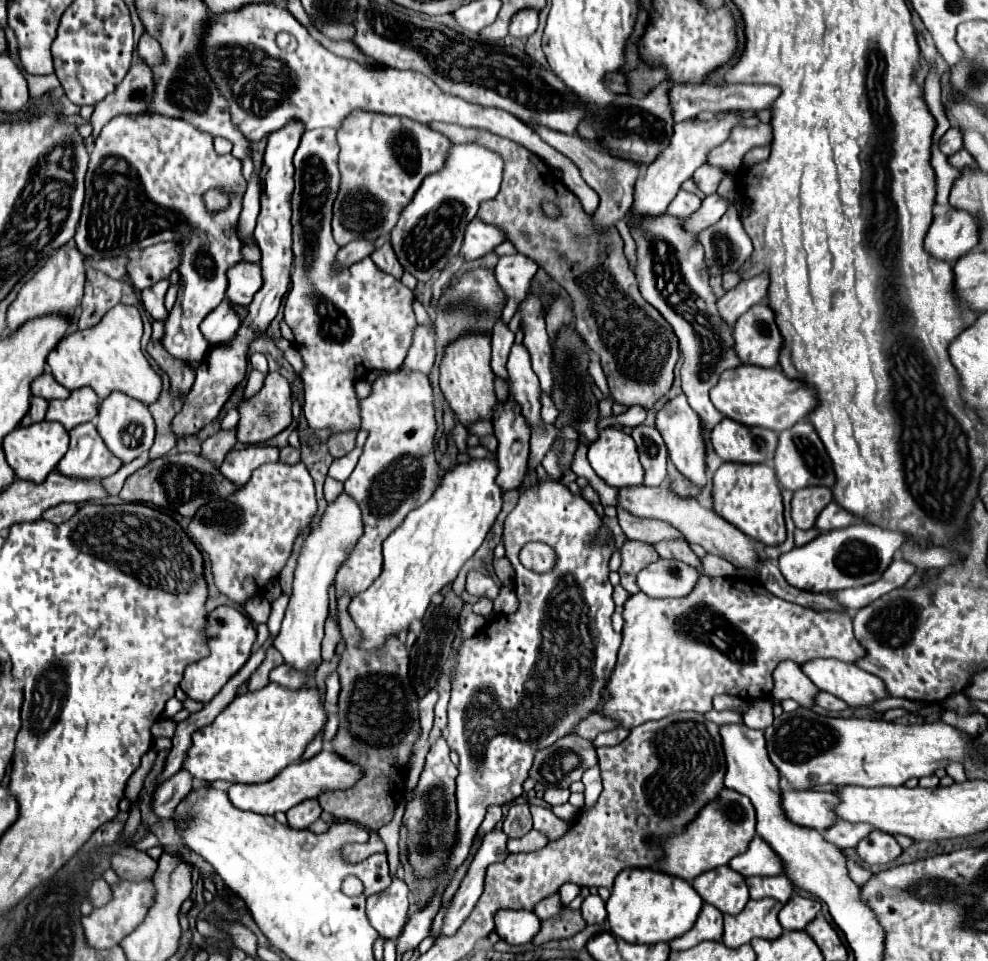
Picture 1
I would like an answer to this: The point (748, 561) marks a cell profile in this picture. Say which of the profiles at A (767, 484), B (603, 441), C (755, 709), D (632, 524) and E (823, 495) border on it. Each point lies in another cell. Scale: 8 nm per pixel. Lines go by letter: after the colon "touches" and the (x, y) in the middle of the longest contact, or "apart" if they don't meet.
A: touches (731, 523)
B: touches (629, 485)
C: apart
D: touches (654, 519)
E: apart

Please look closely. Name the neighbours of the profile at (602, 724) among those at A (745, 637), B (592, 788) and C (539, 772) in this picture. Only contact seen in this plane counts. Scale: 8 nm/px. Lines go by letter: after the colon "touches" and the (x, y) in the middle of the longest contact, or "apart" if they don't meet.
A: touches (607, 717)
B: apart
C: touches (581, 737)

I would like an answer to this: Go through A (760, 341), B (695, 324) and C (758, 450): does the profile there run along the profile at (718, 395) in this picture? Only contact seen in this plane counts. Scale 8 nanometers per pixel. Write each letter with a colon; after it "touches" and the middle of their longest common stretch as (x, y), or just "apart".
A: touches (759, 365)
B: touches (715, 385)
C: touches (750, 425)

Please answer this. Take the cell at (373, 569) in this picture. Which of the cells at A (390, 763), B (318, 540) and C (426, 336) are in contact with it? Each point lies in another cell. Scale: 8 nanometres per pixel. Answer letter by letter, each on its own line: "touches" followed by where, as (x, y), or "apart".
A: touches (345, 592)
B: touches (362, 530)
C: touches (415, 371)

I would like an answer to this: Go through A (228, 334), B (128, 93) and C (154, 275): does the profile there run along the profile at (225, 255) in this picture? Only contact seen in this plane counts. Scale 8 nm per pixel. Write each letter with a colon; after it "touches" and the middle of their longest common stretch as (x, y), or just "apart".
A: touches (204, 318)
B: touches (115, 117)
C: touches (164, 242)

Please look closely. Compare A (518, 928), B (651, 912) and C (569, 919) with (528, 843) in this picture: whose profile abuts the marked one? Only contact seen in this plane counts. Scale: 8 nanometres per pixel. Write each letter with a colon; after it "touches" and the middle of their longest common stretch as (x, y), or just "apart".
A: apart
B: apart
C: apart

